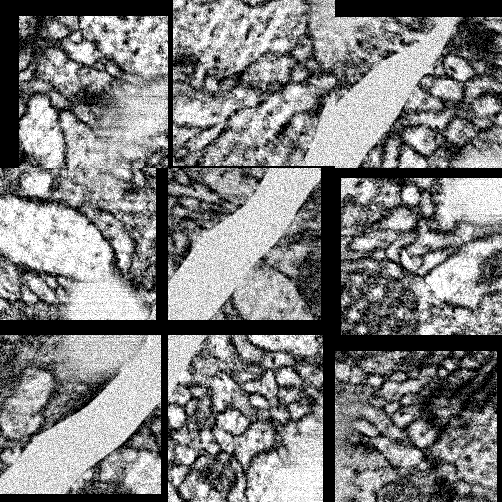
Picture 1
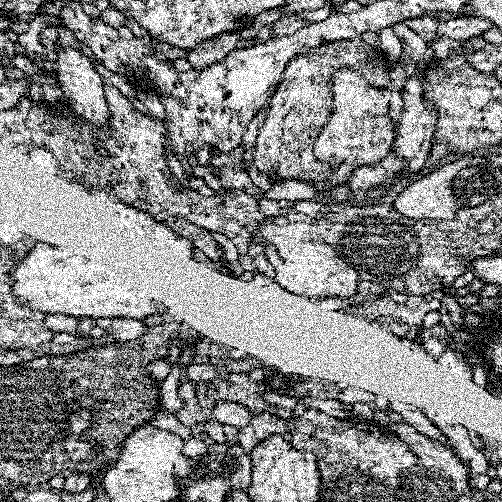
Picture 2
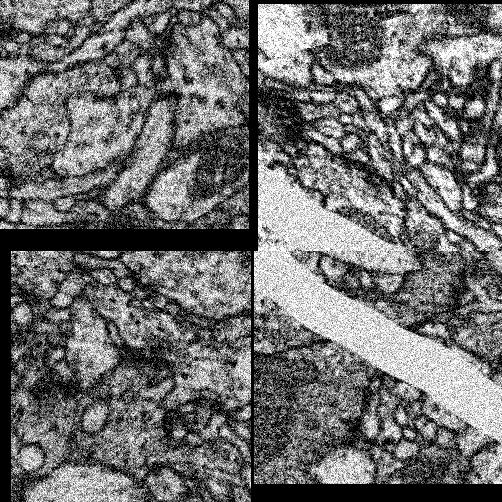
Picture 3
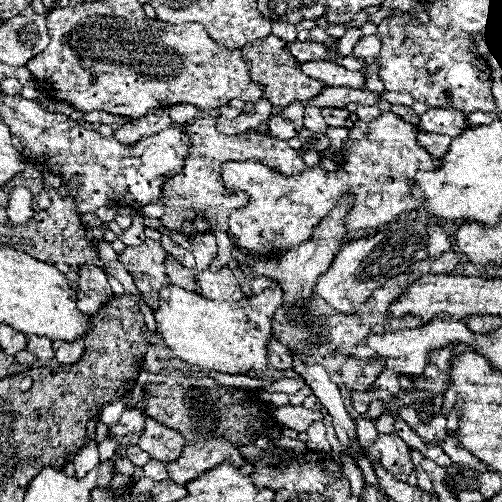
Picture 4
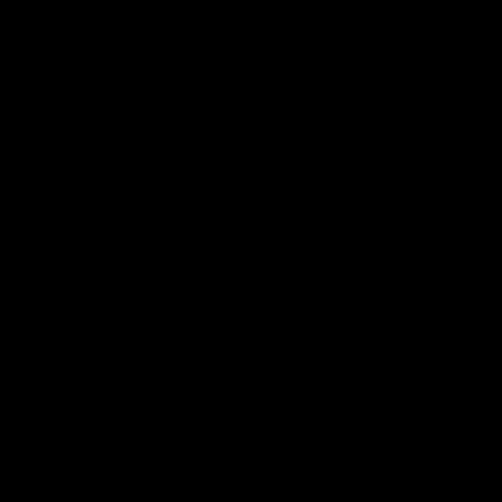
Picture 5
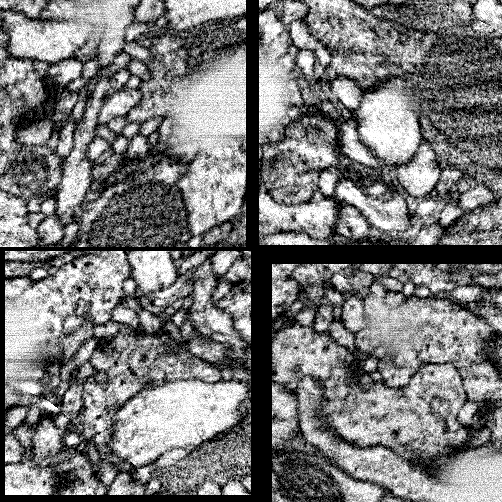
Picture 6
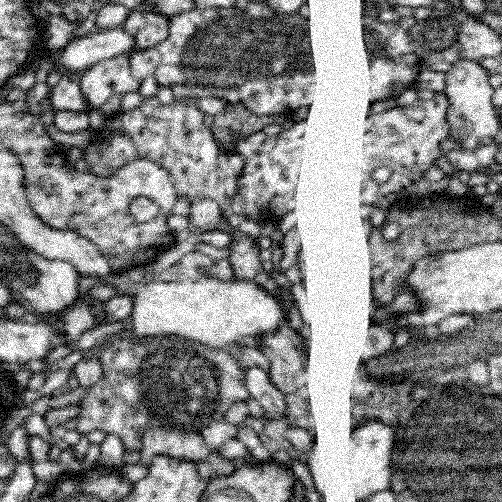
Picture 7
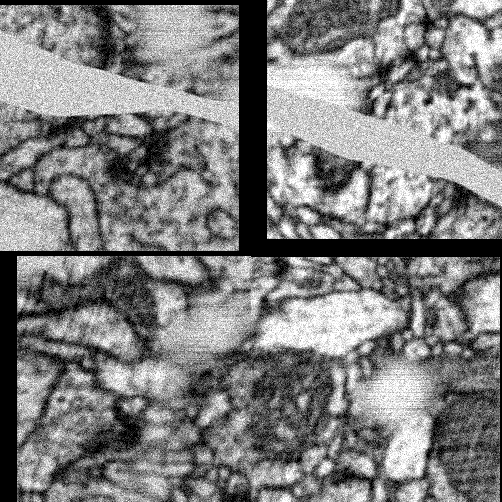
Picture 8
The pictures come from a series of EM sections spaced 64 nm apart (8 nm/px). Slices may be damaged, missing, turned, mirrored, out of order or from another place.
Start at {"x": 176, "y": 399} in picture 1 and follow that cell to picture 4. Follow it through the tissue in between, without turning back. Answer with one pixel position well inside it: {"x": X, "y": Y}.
{"x": 135, "y": 423}

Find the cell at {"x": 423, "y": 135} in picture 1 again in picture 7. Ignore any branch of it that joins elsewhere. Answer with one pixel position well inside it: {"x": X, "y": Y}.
{"x": 66, "y": 96}

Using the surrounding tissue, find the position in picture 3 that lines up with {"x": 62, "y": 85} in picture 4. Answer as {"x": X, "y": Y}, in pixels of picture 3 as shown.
{"x": 161, "y": 282}

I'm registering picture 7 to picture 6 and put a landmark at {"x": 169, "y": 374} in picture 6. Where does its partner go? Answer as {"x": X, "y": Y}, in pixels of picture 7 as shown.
{"x": 469, "y": 235}

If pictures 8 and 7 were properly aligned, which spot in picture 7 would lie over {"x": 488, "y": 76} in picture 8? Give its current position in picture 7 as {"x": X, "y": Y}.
{"x": 454, "y": 124}

